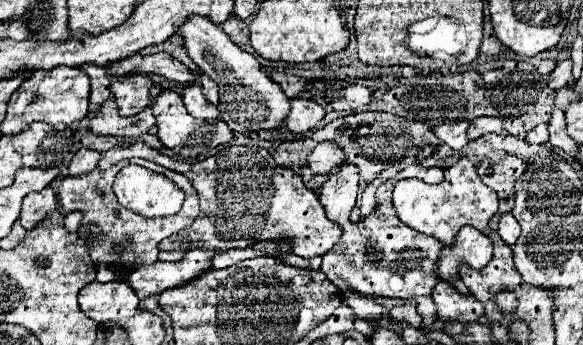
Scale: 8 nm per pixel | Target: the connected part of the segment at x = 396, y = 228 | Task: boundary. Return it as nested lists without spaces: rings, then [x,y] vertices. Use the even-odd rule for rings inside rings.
[[[408,165],[404,171],[400,171],[394,179],[388,179],[376,193],[378,197],[378,205],[376,209],[372,211],[370,217],[366,219],[360,219],[358,223],[352,223],[352,221],[344,221],[344,227],[342,227],[342,241],[336,245],[336,249],[332,249],[328,255],[324,255],[322,259],[322,271],[326,273],[326,277],[338,287],[338,289],[344,289],[344,287],[350,287],[362,295],[382,295],[382,297],[400,297],[404,301],[412,301],[416,299],[417,312],[422,317],[424,327],[430,327],[436,320],[436,307],[432,300],[431,293],[436,285],[436,275],[434,275],[434,263],[438,259],[438,253],[442,249],[442,243],[432,237],[432,235],[426,235],[426,233],[420,233],[420,231],[414,231],[410,229],[408,225],[404,225],[396,211],[394,211],[394,205],[392,205],[392,189],[396,185],[396,181],[400,179],[406,179],[406,177],[418,177],[422,179],[424,183],[440,183],[444,179],[442,175],[442,169],[440,167],[422,167],[422,165]],[[374,247],[380,255],[382,255],[382,261],[372,261],[368,249]]]

